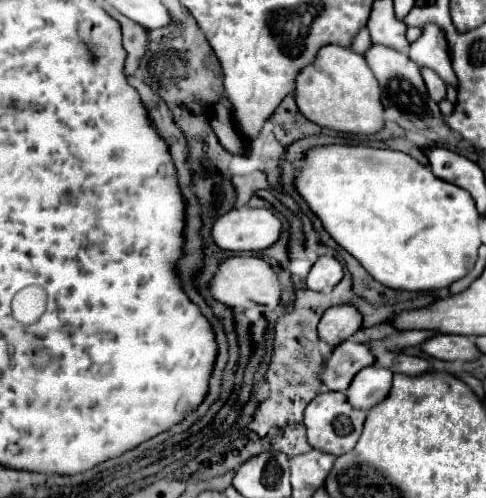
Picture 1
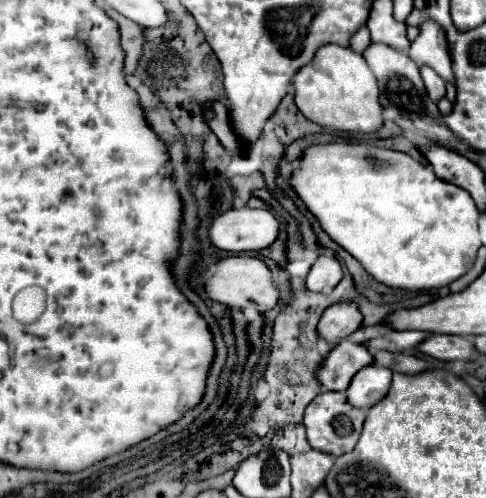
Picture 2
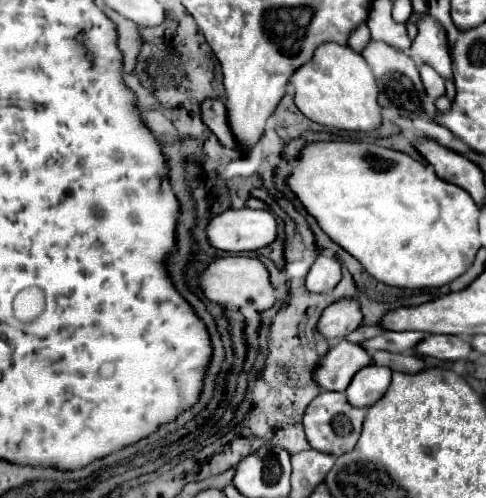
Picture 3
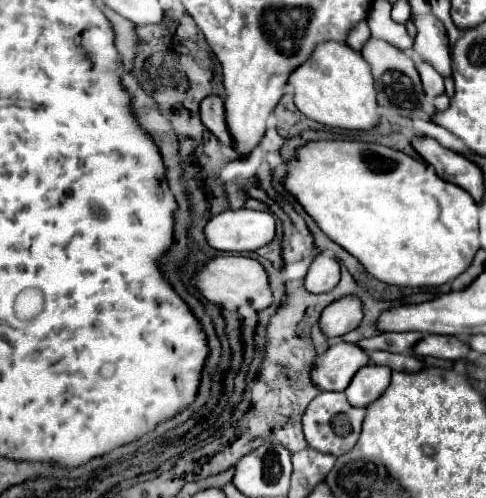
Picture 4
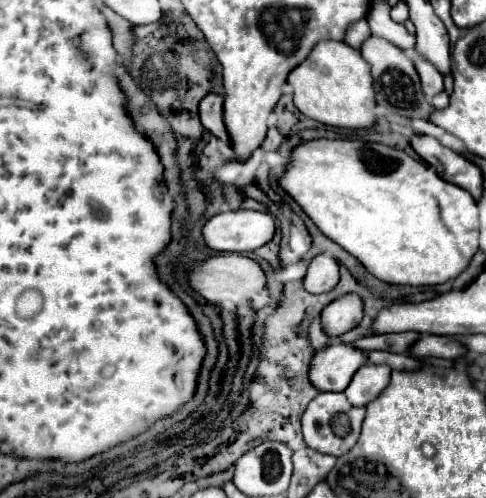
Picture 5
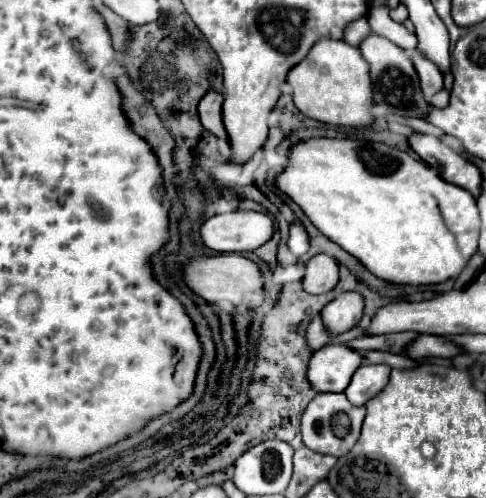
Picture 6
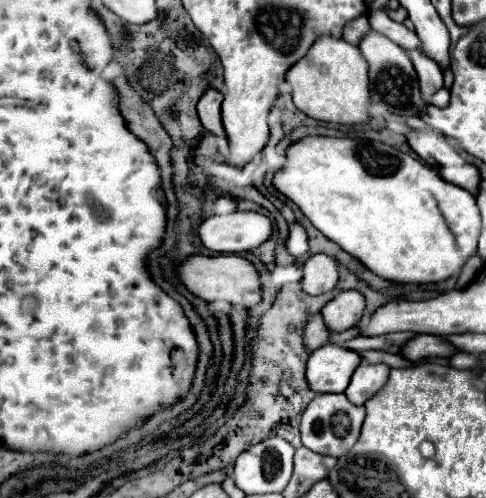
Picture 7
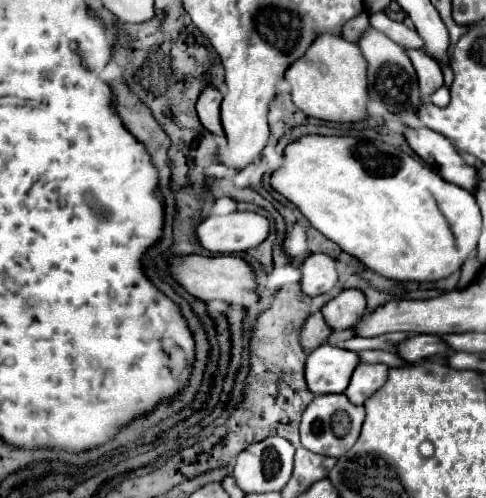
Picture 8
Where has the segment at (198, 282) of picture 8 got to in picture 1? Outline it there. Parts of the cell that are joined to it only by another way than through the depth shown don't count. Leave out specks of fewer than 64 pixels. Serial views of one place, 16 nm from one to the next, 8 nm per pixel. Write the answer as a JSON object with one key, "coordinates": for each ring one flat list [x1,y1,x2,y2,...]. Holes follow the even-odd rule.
{"coordinates":[[228,258,220,264,214,280,212,280,212,296,232,308,252,308,252,304,268,314,276,310,282,302,282,284,274,272,274,268,262,258]]}

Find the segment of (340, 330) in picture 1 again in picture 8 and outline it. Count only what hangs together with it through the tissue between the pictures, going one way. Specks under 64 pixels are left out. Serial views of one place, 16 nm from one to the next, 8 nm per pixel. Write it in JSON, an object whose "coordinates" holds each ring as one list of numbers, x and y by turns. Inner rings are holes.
{"coordinates":[[342,290,322,308,322,314,332,330,348,330,362,320,364,308,366,298,360,290]]}

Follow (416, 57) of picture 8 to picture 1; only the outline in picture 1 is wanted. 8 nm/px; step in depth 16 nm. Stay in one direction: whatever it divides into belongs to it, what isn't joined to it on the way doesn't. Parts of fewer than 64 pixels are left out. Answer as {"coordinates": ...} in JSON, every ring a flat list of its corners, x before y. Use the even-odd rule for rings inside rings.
{"coordinates":[[422,68,422,78,426,82,430,98,436,100,436,102,442,102,446,98,446,84,444,84,444,80,436,72,432,72,428,68]]}

